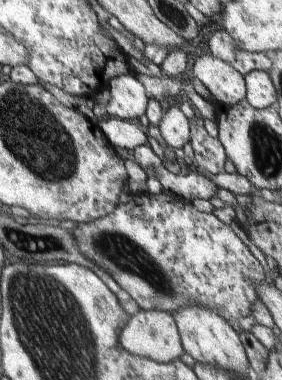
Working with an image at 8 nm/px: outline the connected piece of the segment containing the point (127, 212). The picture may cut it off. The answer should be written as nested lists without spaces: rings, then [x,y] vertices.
[[[163,190],[161,194],[144,193],[131,195],[130,201],[125,205],[121,205],[120,209],[116,210],[114,215],[108,214],[93,222],[79,223],[76,228],[72,230],[72,235],[84,258],[90,262],[94,262],[104,271],[107,271],[116,280],[119,286],[124,285],[124,289],[130,289],[130,295],[132,295],[132,291],[136,289],[136,291],[144,297],[142,301],[136,301],[142,310],[164,310],[165,312],[172,313],[190,306],[208,308],[227,320],[240,334],[242,332],[250,332],[250,329],[257,323],[257,319],[253,314],[253,306],[256,301],[259,300],[259,295],[256,295],[256,287],[254,287],[254,285],[256,285],[256,283],[262,283],[262,281],[266,279],[266,271],[264,271],[262,265],[256,261],[256,257],[250,253],[250,249],[248,249],[248,255],[246,255],[246,244],[236,235],[236,232],[228,224],[216,218],[212,213],[196,210],[192,202],[177,198],[170,190]]]

